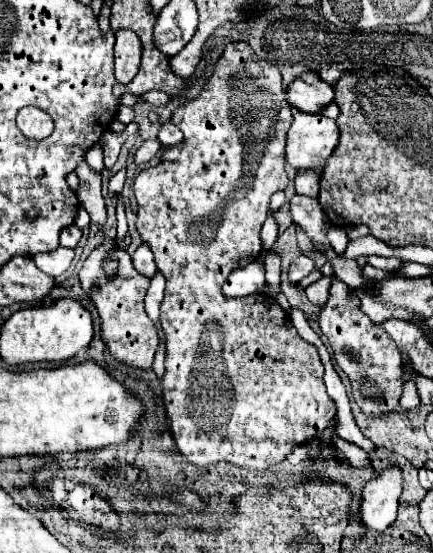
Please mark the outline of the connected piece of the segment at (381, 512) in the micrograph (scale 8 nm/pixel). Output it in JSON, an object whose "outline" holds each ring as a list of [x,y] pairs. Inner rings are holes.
{"outline":[[[388,466],[378,472],[378,478],[372,478],[362,492],[362,504],[358,512],[358,520],[362,526],[366,526],[370,532],[384,532],[396,522],[398,512],[398,498],[402,492],[402,470],[398,466]]]}

